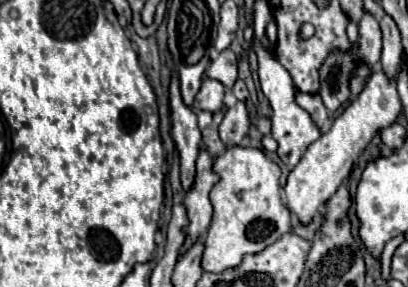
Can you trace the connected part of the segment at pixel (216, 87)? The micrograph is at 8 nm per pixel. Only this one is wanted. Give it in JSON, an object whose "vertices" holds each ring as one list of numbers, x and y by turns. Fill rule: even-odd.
{"vertices":[[205,78,201,82,201,88,195,96,195,102,193,102,193,108,195,110,207,110,207,112,217,112,221,110,223,106,223,94,225,94,225,88,221,82,217,80,211,80,211,78]]}

